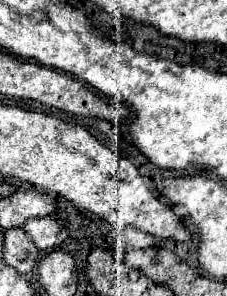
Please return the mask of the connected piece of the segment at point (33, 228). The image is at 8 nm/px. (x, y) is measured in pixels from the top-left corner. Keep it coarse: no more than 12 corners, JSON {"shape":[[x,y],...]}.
{"shape":[[52,216],[28,220],[24,232],[40,252],[68,238]]}

